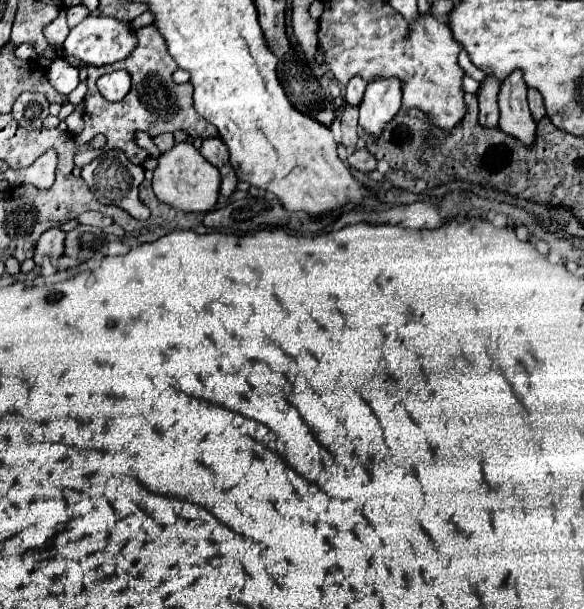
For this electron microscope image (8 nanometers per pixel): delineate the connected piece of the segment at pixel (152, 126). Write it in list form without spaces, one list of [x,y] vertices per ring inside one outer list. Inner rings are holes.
[[[148,25],[148,27],[142,27],[136,31],[136,47],[126,59],[116,61],[106,67],[88,67],[88,93],[84,97],[84,101],[86,101],[84,131],[80,135],[76,135],[76,141],[78,141],[78,153],[74,159],[76,167],[88,165],[96,157],[96,149],[90,149],[88,141],[98,133],[106,135],[106,139],[108,139],[106,149],[122,149],[134,165],[142,165],[144,159],[148,157],[148,153],[134,143],[134,137],[132,137],[134,131],[146,131],[152,135],[160,135],[160,133],[174,133],[174,131],[184,129],[188,135],[202,137],[202,139],[218,135],[214,125],[210,125],[204,117],[200,117],[194,111],[192,85],[190,83],[176,85],[172,81],[174,71],[176,71],[176,63],[168,55],[166,45],[164,45],[162,37],[158,37],[158,29],[154,29],[154,25]],[[116,69],[126,69],[130,73],[132,89],[122,101],[108,103],[100,95],[100,91],[96,91],[96,81],[104,73],[112,73]]]

